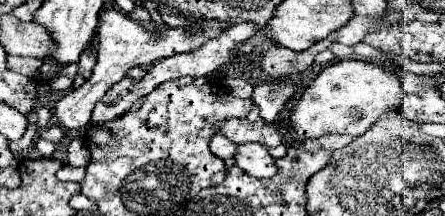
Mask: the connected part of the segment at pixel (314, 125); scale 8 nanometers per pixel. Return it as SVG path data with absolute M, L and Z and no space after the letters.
M342 60L324 68L318 78L304 90L292 108L292 126L302 138L320 138L324 134L364 134L384 112L400 108L404 90L392 70L376 62Z

